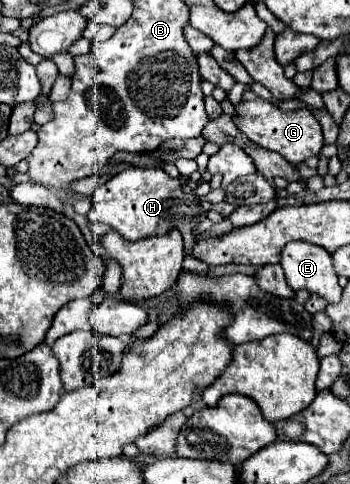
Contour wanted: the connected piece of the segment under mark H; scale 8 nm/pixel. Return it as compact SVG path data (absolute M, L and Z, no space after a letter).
M129 168L129 170L115 174L109 182L105 182L95 192L93 210L89 214L89 220L103 222L103 224L111 226L113 230L117 230L127 240L141 240L141 238L155 236L155 234L167 234L171 228L177 228L183 234L187 250L193 250L193 246L195 246L193 232L205 218L207 218L207 212L203 210L201 200L197 196L193 196L191 192L183 192L179 180L167 176L161 168Z

